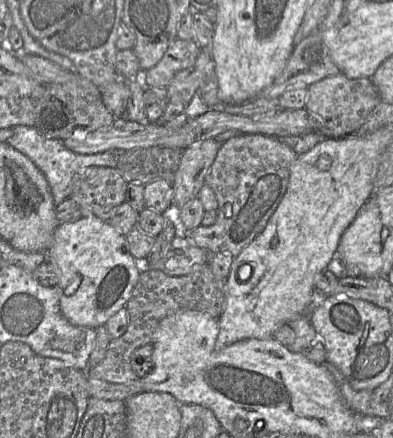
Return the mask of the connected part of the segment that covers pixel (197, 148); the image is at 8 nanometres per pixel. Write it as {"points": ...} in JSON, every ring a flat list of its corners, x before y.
{"points":[[212,138,195,142,183,150,171,186,172,205,181,209,189,200,197,197,220,146,221,143]]}

